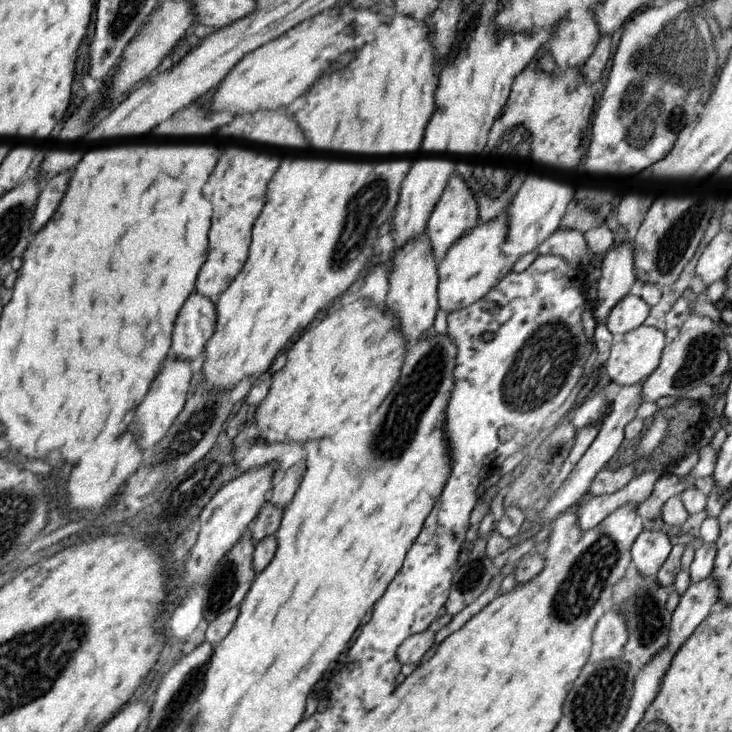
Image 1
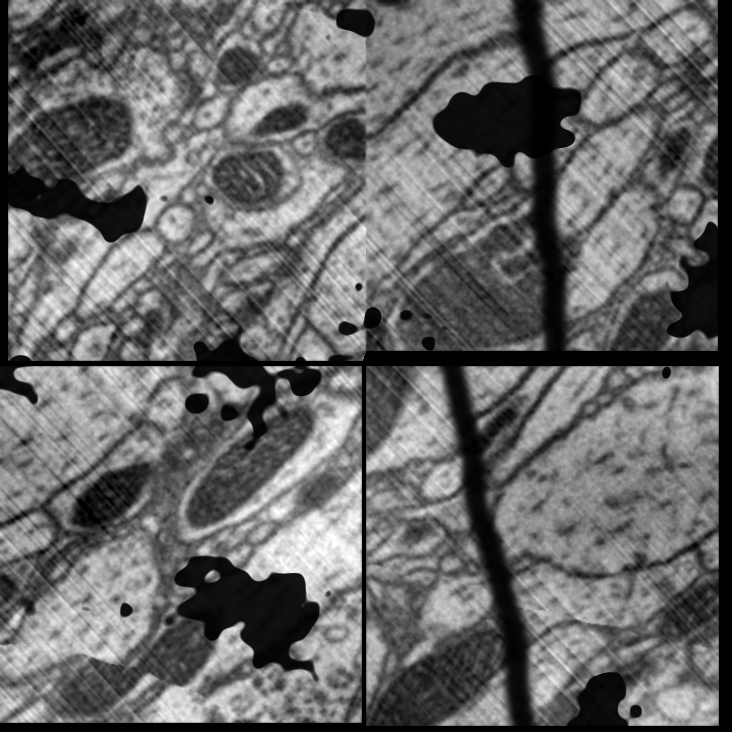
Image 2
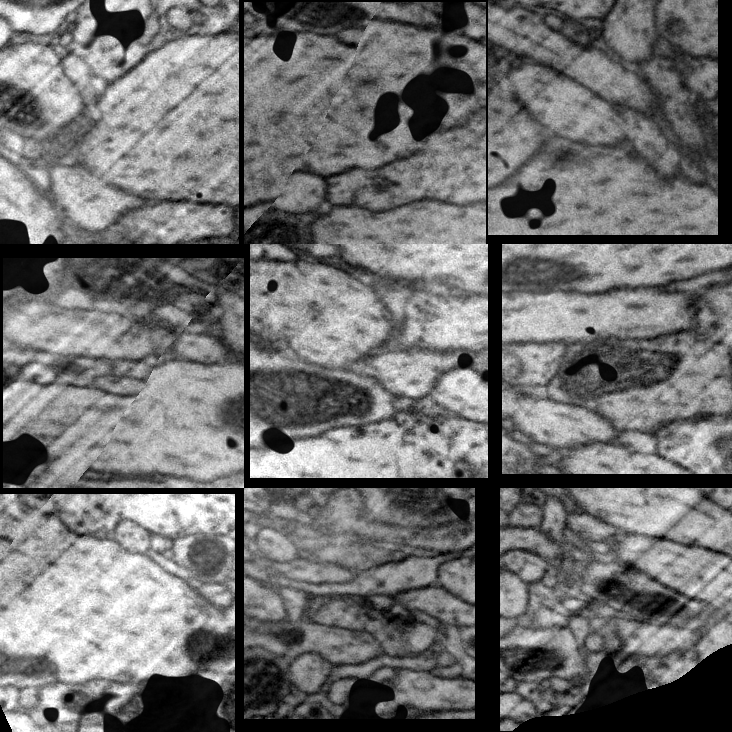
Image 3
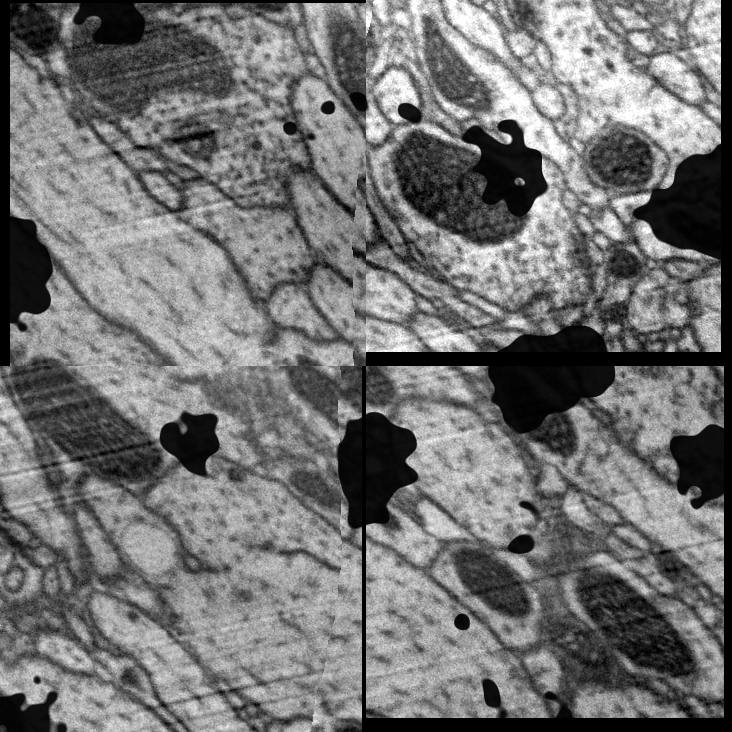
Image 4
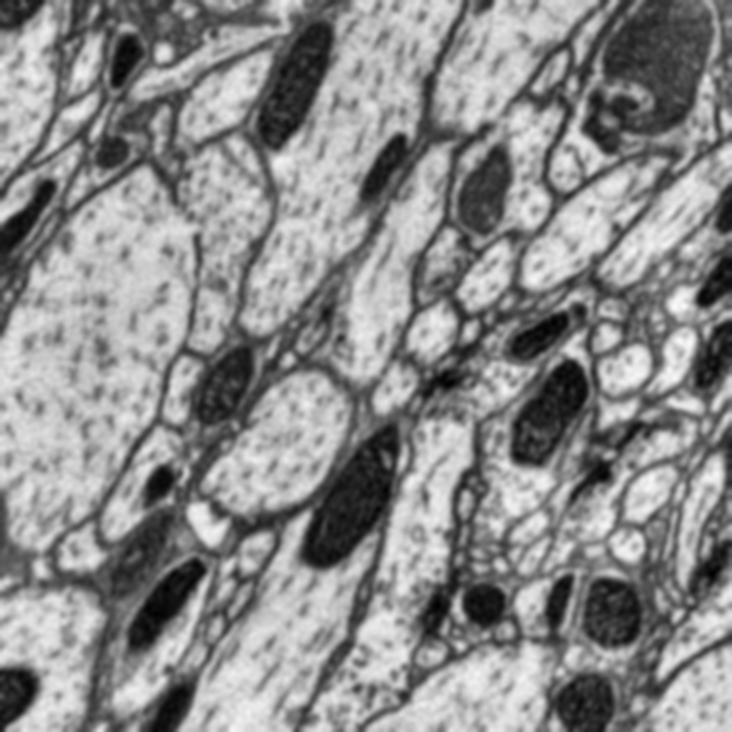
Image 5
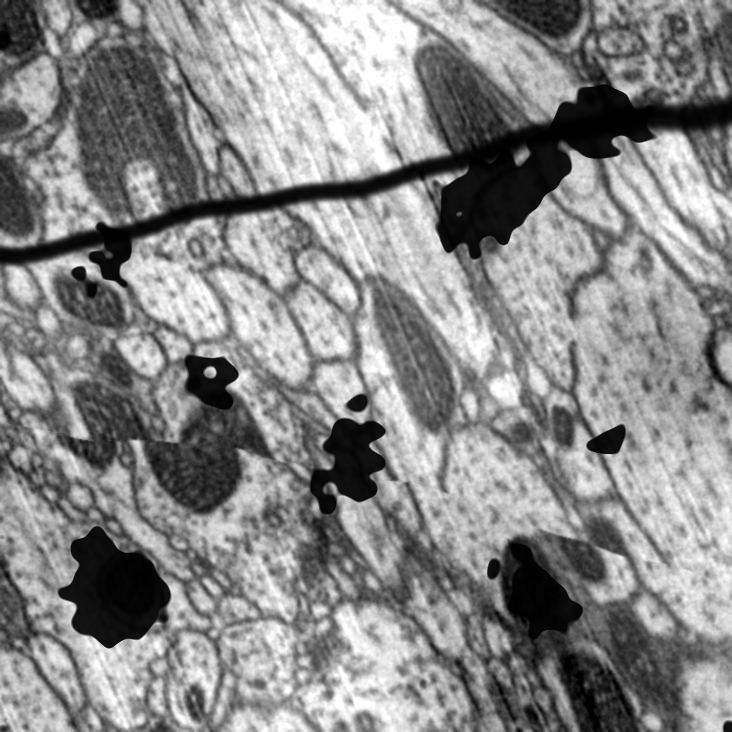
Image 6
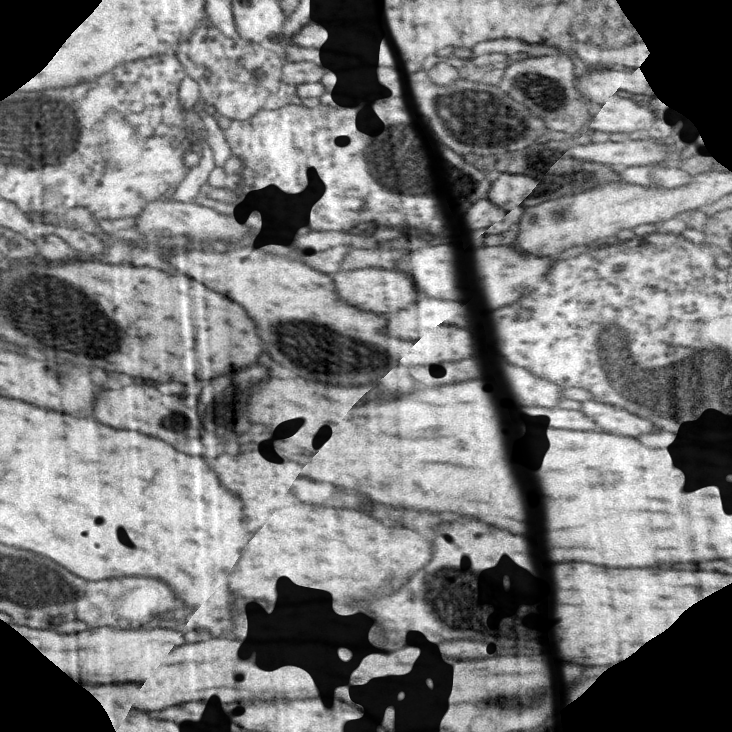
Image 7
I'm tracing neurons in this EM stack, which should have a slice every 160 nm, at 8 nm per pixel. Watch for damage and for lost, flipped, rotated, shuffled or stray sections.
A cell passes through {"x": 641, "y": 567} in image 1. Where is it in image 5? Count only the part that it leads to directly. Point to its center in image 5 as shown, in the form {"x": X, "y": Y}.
{"x": 627, "y": 545}

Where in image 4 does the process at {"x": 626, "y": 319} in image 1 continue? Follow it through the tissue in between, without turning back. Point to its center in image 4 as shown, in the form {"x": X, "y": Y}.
{"x": 374, "y": 128}

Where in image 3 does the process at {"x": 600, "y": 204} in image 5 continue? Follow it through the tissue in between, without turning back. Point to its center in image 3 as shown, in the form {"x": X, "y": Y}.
{"x": 644, "y": 500}

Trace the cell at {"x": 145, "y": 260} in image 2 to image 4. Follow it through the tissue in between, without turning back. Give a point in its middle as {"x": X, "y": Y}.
{"x": 480, "y": 29}

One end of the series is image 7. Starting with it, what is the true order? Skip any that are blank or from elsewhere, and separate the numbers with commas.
7, 6, 4, 2, 5, 3, 1

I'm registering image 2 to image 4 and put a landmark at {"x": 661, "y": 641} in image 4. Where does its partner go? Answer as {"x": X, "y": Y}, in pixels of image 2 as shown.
{"x": 311, "y": 424}

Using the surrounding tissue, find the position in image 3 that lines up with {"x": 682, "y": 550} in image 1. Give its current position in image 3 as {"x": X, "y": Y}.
{"x": 319, "y": 709}

